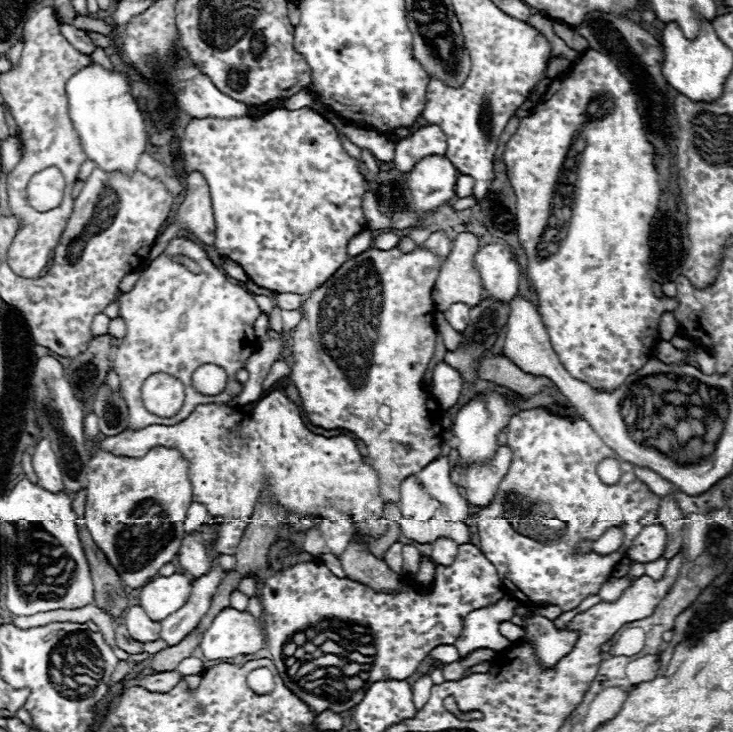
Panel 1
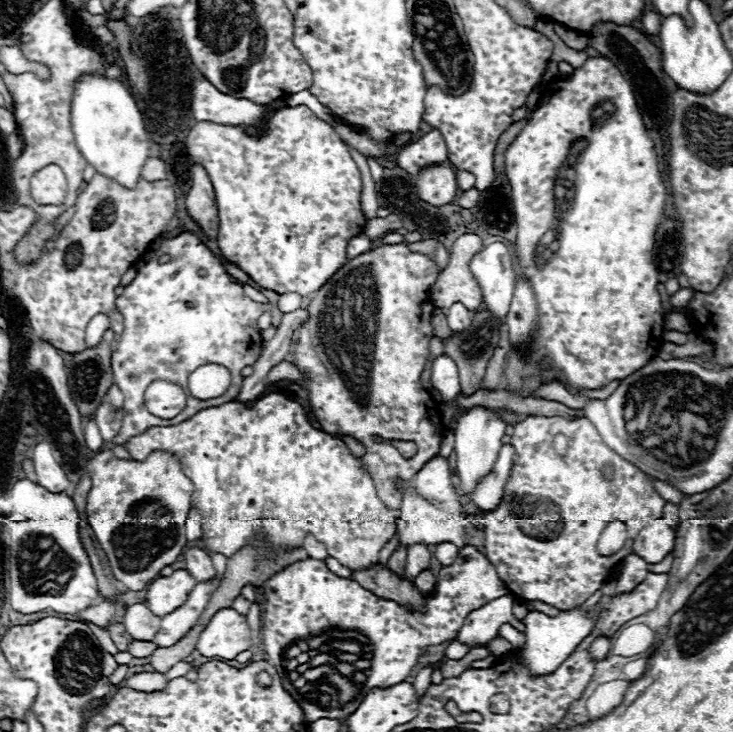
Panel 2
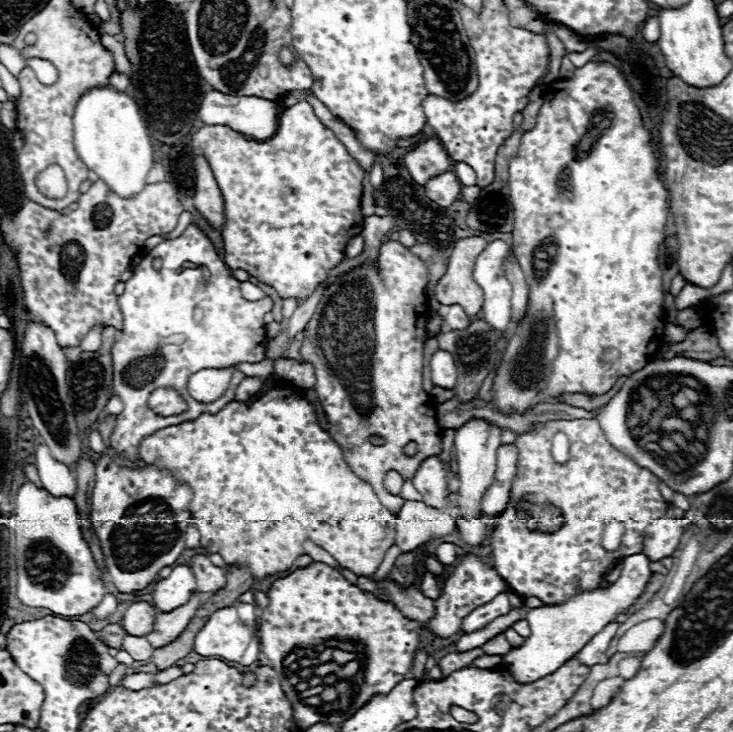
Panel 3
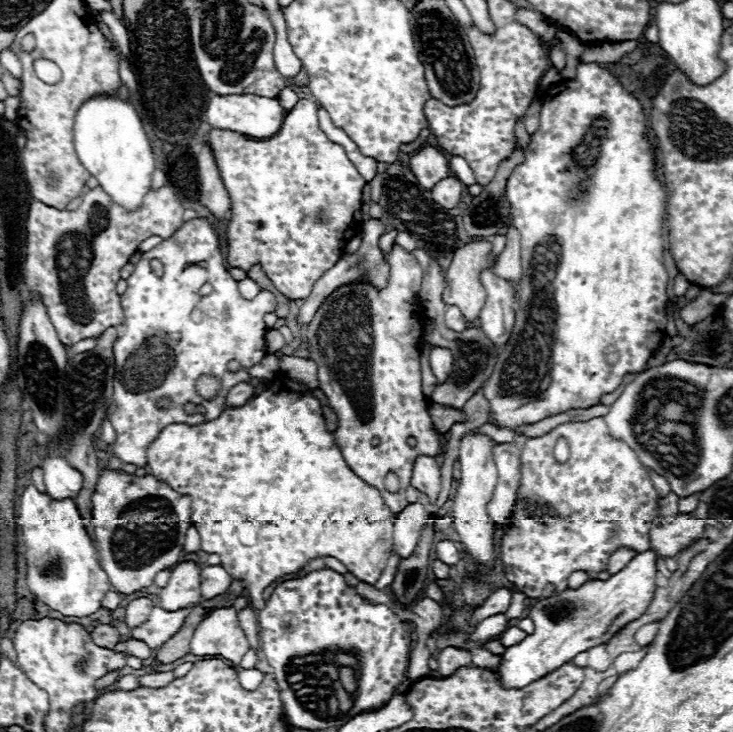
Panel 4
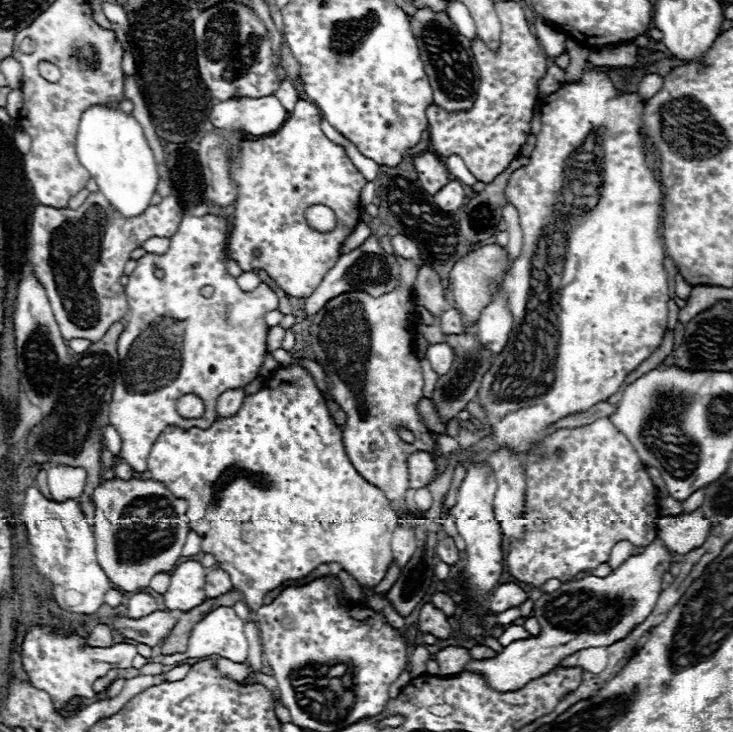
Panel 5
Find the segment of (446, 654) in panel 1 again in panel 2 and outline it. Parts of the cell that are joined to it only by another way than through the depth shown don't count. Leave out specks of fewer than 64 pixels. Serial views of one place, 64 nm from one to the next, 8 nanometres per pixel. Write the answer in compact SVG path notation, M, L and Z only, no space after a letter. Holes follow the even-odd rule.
M454 640L446 650L444 650L444 656L446 658L462 658L466 652L470 652L472 646L470 644L462 644L458 640Z

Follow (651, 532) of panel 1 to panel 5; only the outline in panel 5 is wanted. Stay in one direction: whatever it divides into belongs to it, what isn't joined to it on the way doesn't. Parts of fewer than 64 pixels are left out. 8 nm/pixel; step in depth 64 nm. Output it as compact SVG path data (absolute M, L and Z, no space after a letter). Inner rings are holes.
M698 508L688 514L664 518L658 528L658 538L666 542L668 550L674 550L674 554L686 554L700 548L710 536L710 530L712 522Z

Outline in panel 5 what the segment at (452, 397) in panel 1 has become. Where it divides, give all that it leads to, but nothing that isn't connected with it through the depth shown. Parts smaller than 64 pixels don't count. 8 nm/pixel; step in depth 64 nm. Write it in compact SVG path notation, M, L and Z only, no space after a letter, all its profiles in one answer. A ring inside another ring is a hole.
M440 342L440 344L430 344L430 346L428 346L426 358L430 360L434 372L436 372L438 376L442 376L442 374L446 374L446 370L452 368L454 354L452 354L452 348L450 348L446 342Z

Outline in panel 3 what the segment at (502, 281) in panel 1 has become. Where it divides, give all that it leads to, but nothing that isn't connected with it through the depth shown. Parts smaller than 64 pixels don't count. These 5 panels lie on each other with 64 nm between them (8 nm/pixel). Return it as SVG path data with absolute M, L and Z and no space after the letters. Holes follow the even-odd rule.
M494 240L478 256L474 268L474 278L484 292L482 318L500 334L506 334L512 322L512 286L502 274L502 262L506 254L508 244L504 240Z

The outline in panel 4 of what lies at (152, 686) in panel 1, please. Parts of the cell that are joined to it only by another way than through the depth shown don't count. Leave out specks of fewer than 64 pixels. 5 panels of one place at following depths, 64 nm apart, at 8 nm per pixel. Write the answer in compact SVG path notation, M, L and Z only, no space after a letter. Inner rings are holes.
M122 676L108 690L134 690L134 688L136 688L136 676Z

